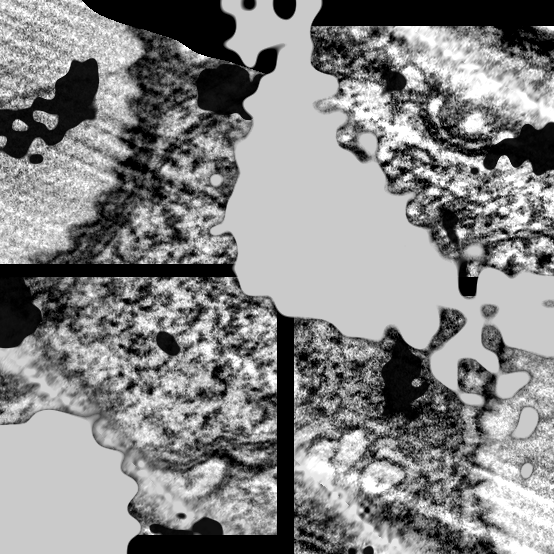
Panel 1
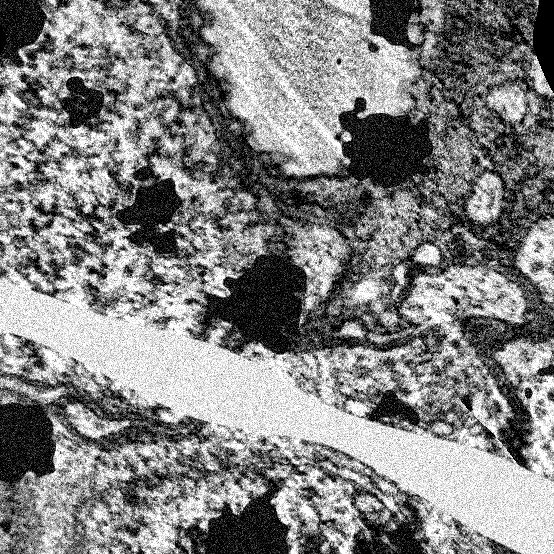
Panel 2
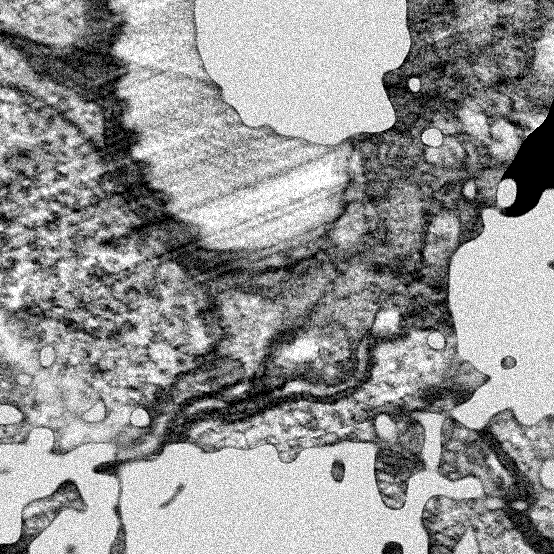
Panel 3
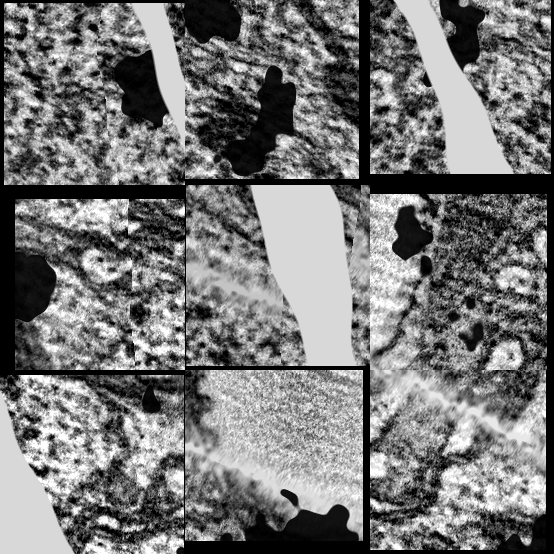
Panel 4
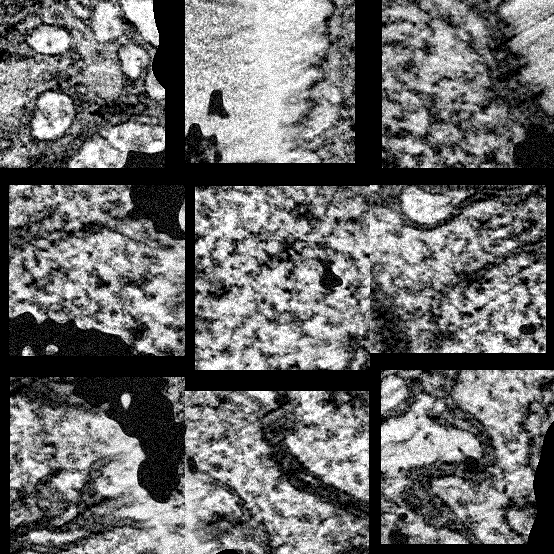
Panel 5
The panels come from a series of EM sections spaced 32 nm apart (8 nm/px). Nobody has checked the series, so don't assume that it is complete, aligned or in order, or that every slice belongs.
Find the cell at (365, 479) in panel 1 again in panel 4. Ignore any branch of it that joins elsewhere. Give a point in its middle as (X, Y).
(510, 278)

